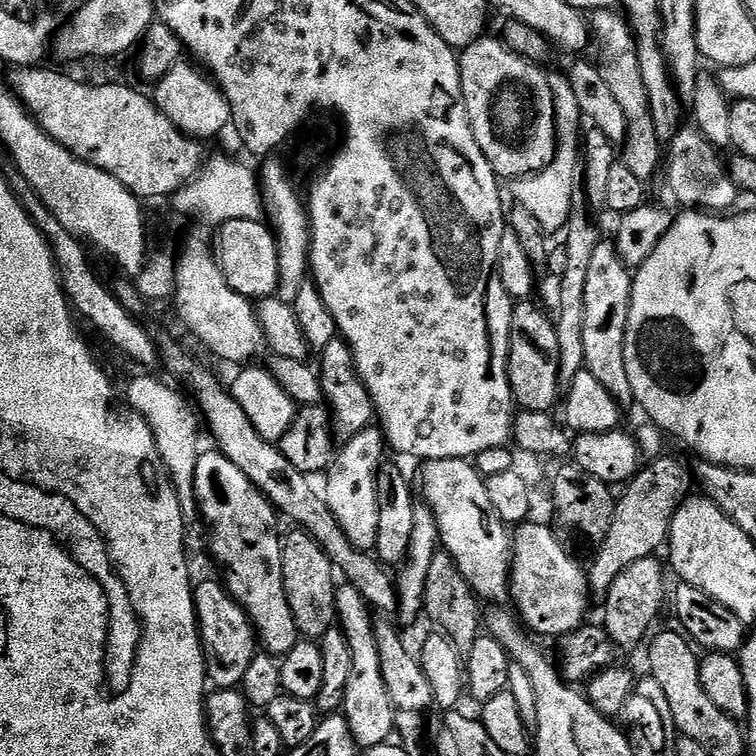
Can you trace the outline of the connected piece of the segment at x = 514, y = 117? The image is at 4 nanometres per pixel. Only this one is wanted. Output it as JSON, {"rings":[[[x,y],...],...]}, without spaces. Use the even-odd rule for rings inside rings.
{"rings":[[[485,34],[470,42],[459,53],[460,98],[464,101],[466,118],[478,150],[497,177],[504,179],[505,176],[505,181],[511,182],[521,176],[533,176],[552,164],[556,153],[556,107],[552,104],[548,77],[545,70],[540,69],[541,65],[518,55],[503,39],[491,40],[490,36]]]}

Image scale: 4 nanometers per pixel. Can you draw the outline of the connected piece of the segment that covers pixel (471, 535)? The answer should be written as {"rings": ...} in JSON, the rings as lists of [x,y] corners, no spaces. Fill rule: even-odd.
{"rings":[[[430,460],[420,472],[423,503],[428,505],[439,532],[443,551],[458,566],[462,578],[481,601],[505,600],[510,596],[510,532],[492,515],[485,477],[468,460]]]}

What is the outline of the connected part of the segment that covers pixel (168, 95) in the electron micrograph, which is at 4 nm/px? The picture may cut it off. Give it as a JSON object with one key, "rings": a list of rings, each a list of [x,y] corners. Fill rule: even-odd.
{"rings":[[[174,63],[163,77],[155,81],[154,103],[178,131],[199,142],[207,142],[211,136],[231,125],[232,111],[219,87],[195,63],[184,63]]]}

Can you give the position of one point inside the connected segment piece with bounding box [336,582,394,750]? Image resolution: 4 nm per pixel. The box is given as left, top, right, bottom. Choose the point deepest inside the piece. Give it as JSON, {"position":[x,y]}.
{"position":[367,710]}

